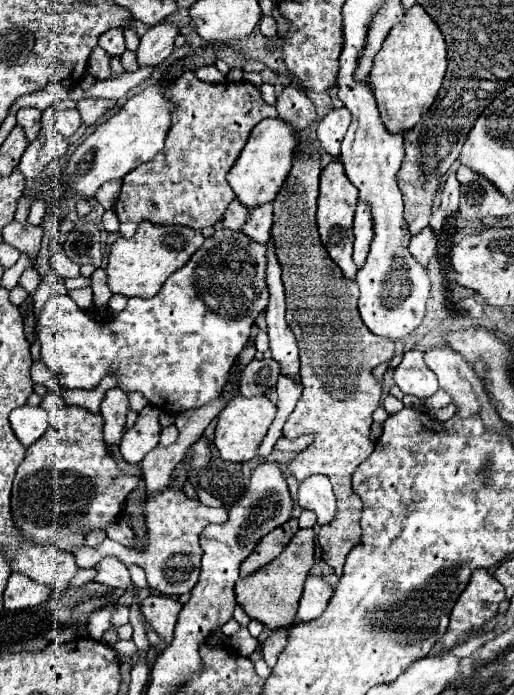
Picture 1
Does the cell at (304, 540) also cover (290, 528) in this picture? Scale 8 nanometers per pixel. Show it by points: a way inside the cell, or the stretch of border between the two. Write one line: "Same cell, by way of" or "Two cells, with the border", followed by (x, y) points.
Two cells, with the border (241, 577), (255, 575), (256, 572), (267, 567), (269, 563), (272, 563), (272, 560), (275, 560), (288, 547), (296, 532), (301, 529)

